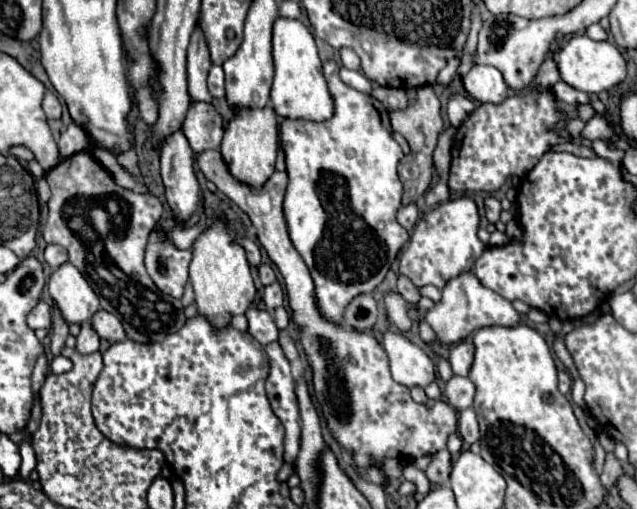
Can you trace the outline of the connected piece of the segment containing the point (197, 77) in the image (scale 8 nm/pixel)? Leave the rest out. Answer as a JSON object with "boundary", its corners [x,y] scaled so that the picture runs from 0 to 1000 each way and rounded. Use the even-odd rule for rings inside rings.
{"boundary":[[[308,55],[295,90],[295,185],[301,200],[333,200],[333,189],[323,173],[323,149],[330,130],[333,122],[327,110],[320,67],[314,63],[314,55]]]}

